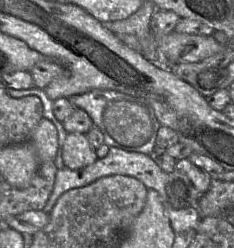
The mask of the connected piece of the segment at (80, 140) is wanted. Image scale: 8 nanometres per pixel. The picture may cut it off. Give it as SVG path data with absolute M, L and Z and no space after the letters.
M68 133L62 147L64 166L71 170L83 169L94 163L97 150L84 133Z

